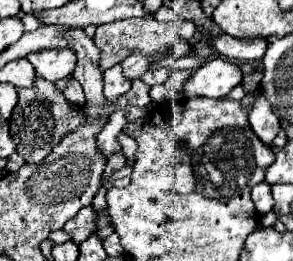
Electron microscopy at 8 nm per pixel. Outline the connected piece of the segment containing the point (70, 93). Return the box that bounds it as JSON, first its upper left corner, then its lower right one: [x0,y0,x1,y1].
[63,76,85,106]

